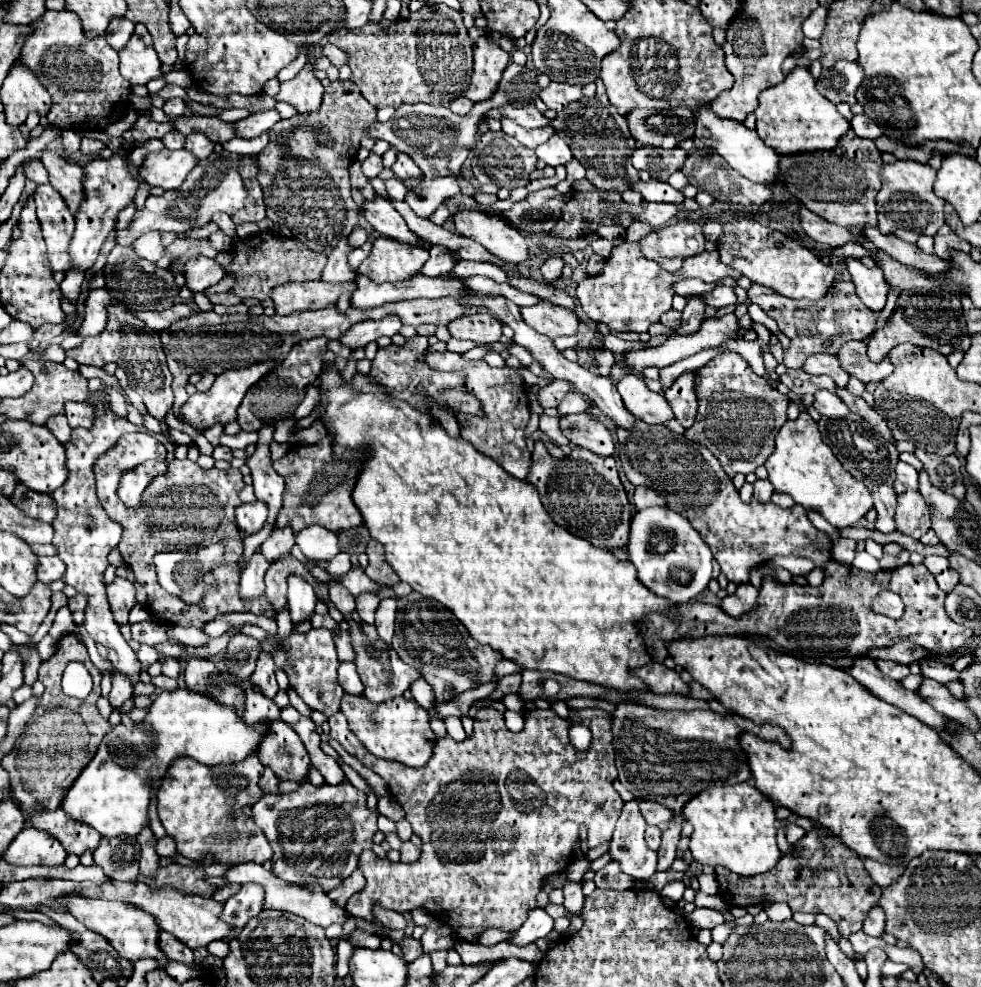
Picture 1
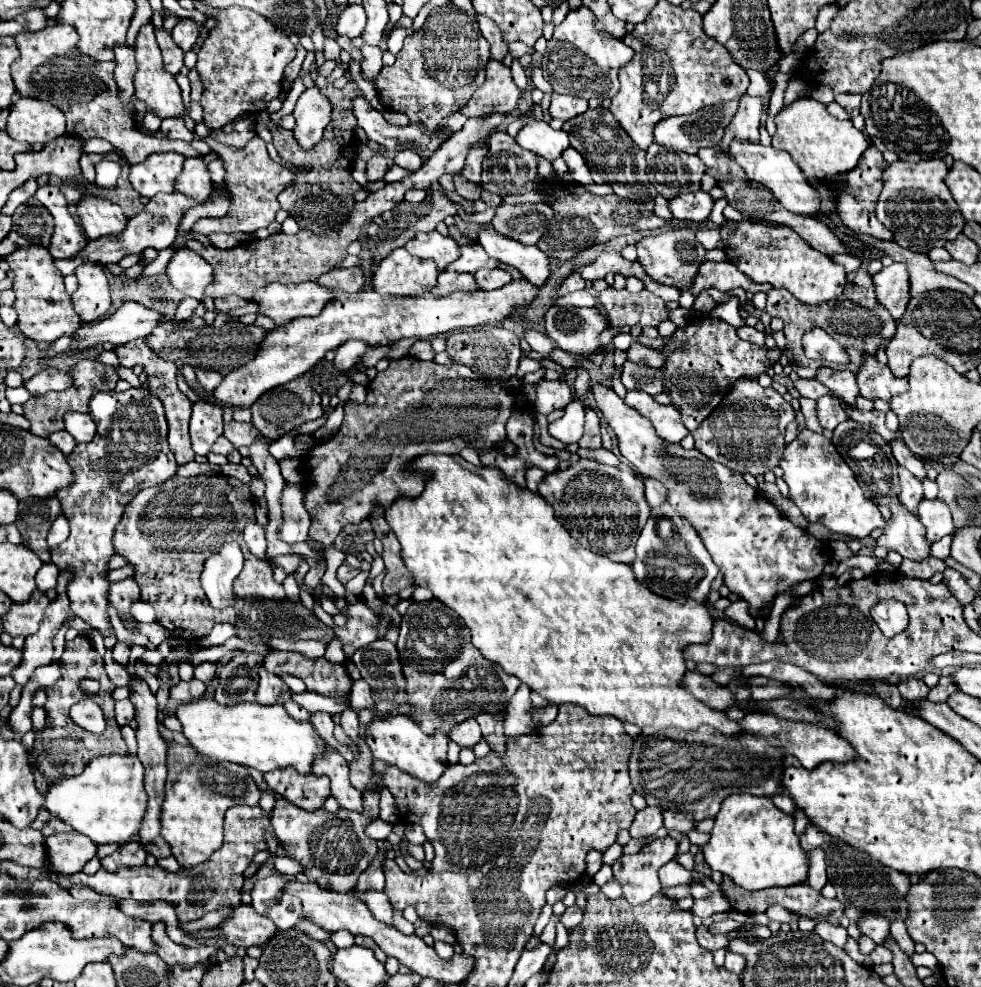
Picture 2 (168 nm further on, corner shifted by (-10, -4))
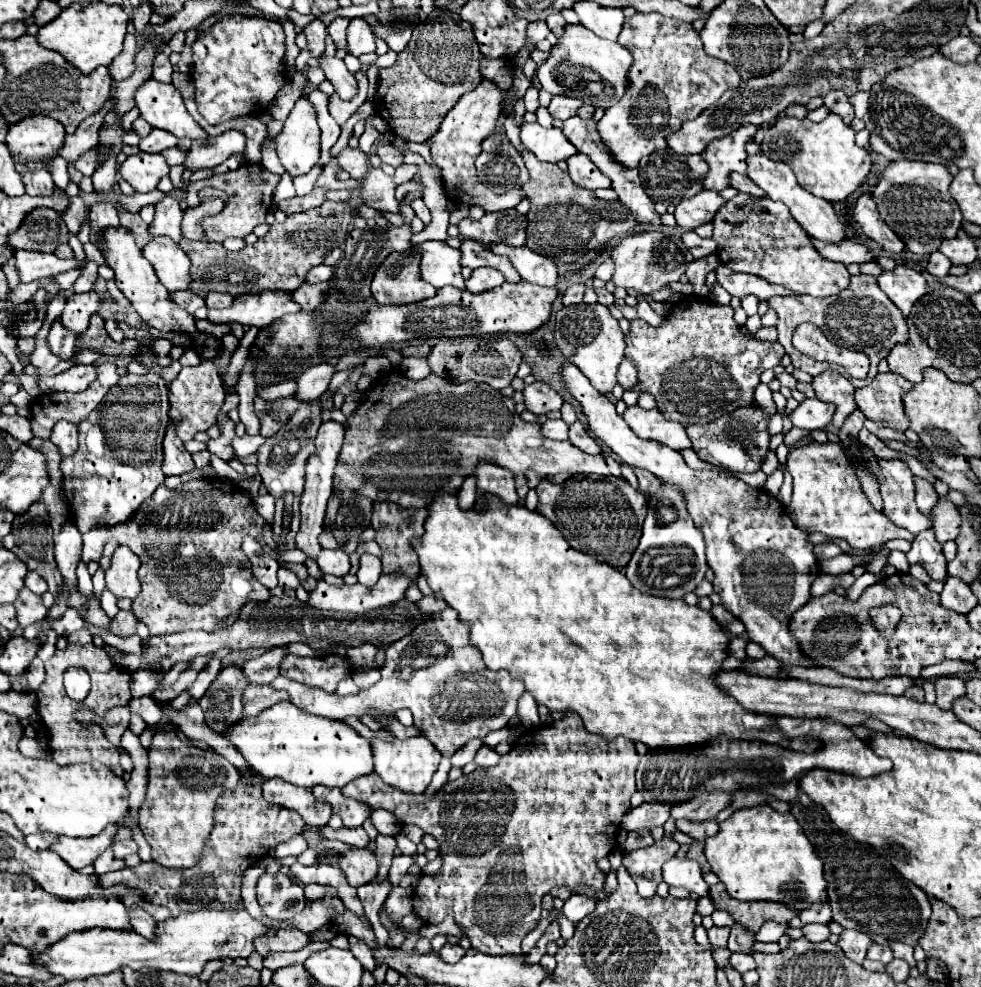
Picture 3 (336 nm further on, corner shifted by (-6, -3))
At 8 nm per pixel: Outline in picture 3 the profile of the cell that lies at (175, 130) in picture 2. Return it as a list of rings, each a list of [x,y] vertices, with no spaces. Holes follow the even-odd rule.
[[[152,129],[152,133],[148,137],[144,137],[138,147],[146,153],[162,153],[164,149],[174,147],[176,143],[178,143],[178,139],[174,135],[168,135],[168,131]]]

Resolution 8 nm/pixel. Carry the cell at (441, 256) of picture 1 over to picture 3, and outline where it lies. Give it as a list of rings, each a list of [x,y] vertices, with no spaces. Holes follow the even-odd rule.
[[[462,241],[462,259],[460,263],[464,267],[470,267],[470,269],[478,269],[478,267],[494,267],[498,269],[508,283],[518,283],[522,281],[522,277],[518,275],[518,271],[512,267],[510,259],[508,257],[500,257],[500,255],[494,255],[492,251],[488,251],[482,243],[476,243],[476,241]]]

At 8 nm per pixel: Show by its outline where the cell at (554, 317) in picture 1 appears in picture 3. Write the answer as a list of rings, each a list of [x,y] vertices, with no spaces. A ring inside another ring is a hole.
[[[580,303],[576,307],[560,309],[556,313],[554,337],[566,361],[576,365],[588,377],[594,389],[598,389],[600,393],[612,393],[612,387],[616,385],[616,371],[624,357],[626,343],[624,343],[624,333],[618,321],[610,315],[608,307],[600,303],[594,303],[594,305]]]

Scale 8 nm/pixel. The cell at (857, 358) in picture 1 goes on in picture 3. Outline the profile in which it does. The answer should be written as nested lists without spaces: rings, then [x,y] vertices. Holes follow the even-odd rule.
[[[878,373],[876,379],[856,389],[856,405],[858,409],[872,419],[880,429],[888,427],[892,431],[904,433],[908,429],[908,417],[904,413],[902,395],[908,393],[914,385],[898,373]]]

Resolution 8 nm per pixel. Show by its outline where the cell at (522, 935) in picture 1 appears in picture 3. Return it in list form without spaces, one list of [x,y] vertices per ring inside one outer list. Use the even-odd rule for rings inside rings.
[[[572,895],[566,899],[564,907],[562,907],[562,913],[572,921],[572,923],[578,923],[582,921],[586,915],[590,915],[596,907],[598,899],[596,897],[588,897],[588,895]]]

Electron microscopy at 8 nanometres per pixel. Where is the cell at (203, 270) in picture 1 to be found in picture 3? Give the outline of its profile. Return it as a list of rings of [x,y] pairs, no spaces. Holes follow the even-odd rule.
[[[154,237],[142,247],[142,255],[152,263],[158,281],[168,289],[188,289],[190,285],[190,275],[188,267],[190,261],[184,255],[184,251],[178,247],[178,243],[172,243],[170,239]]]

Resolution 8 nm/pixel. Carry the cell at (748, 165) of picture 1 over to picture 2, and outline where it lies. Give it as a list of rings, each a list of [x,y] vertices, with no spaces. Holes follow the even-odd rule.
[[[734,138],[730,142],[730,156],[742,166],[742,170],[746,172],[746,176],[750,180],[756,180],[760,184],[764,184],[774,196],[776,200],[790,212],[796,214],[804,214],[804,216],[814,216],[818,212],[820,206],[820,196],[818,192],[808,184],[808,178],[804,176],[804,172],[796,166],[796,162],[792,160],[792,156],[788,156],[788,152],[784,150],[776,150],[772,146],[762,146],[760,142],[750,142],[750,140],[740,140]]]

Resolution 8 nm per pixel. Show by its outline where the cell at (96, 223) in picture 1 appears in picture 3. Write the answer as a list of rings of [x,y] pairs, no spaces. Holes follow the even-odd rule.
[[[96,291],[90,293],[72,293],[66,301],[66,309],[60,315],[60,321],[66,329],[74,331],[76,335],[82,335],[88,329],[90,315],[96,313],[102,305],[102,299]]]

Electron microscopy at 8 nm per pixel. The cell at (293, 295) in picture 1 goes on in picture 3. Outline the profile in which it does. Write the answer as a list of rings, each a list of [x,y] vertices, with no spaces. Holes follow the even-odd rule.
[[[264,291],[260,295],[242,295],[236,297],[232,307],[228,309],[210,309],[208,321],[212,323],[240,323],[264,329],[270,323],[278,321],[280,317],[288,313],[300,311],[292,299],[288,299],[290,293],[284,291]]]

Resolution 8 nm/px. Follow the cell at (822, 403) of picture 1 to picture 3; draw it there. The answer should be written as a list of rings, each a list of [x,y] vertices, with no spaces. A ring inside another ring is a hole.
[[[804,399],[798,409],[790,413],[790,421],[800,429],[822,429],[830,425],[834,407],[830,403],[822,403],[818,399]]]

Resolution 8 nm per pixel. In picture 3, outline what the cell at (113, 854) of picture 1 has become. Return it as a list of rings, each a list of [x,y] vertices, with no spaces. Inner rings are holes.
[[[106,849],[96,861],[94,861],[94,869],[98,875],[104,875],[104,873],[110,873],[110,871],[118,871],[122,869],[126,863],[122,859],[116,859],[112,849]]]

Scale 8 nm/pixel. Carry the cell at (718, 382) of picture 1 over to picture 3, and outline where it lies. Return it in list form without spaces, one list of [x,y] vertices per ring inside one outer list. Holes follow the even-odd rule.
[[[740,407],[740,411],[734,411],[730,417],[724,415],[716,423],[708,425],[688,425],[686,433],[694,445],[694,451],[708,463],[718,465],[726,471],[742,471],[742,473],[752,473],[758,471],[766,453],[768,453],[768,443],[770,435],[766,431],[768,417],[760,411],[760,407]]]

